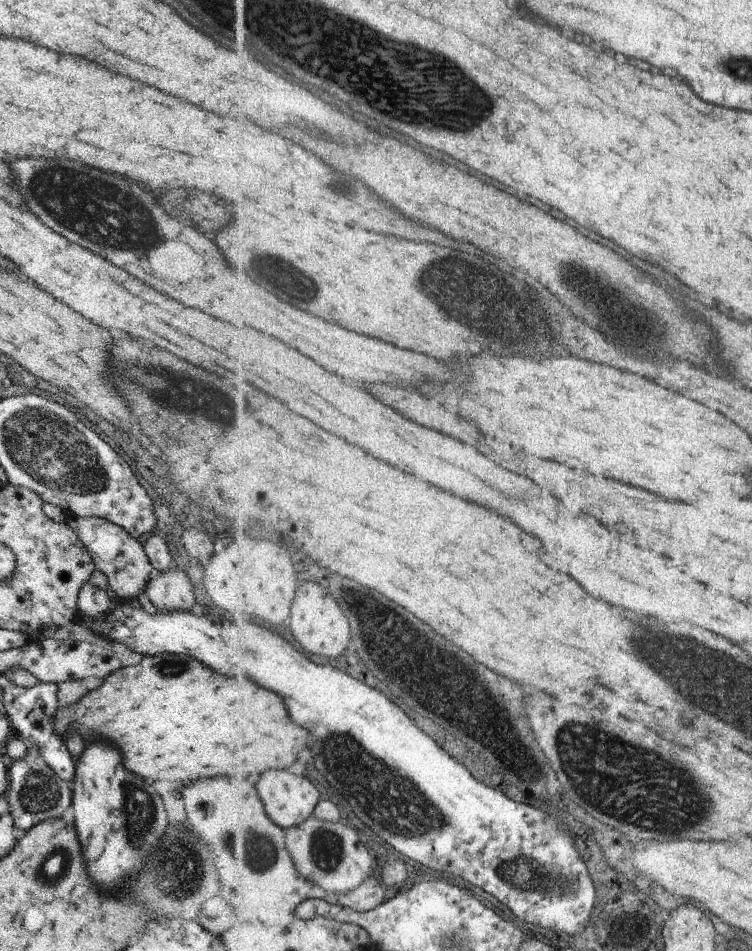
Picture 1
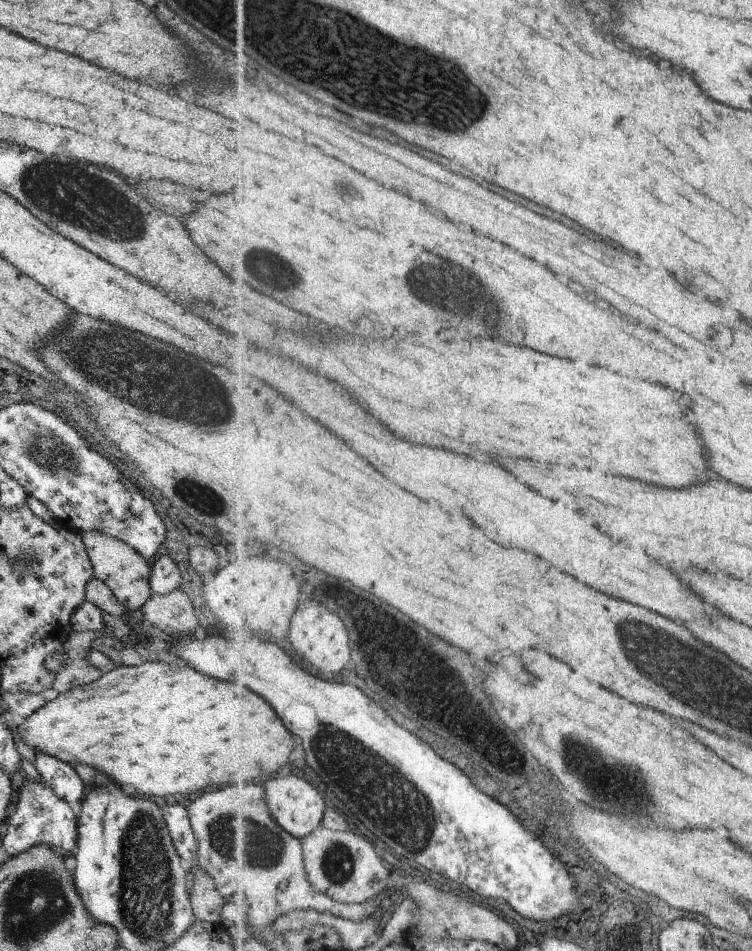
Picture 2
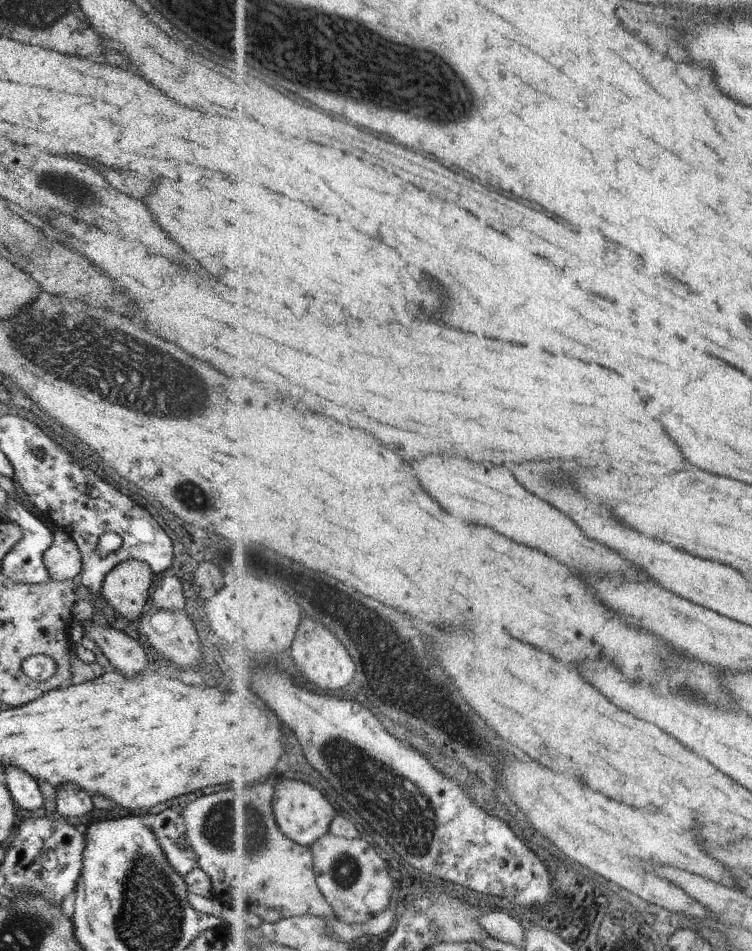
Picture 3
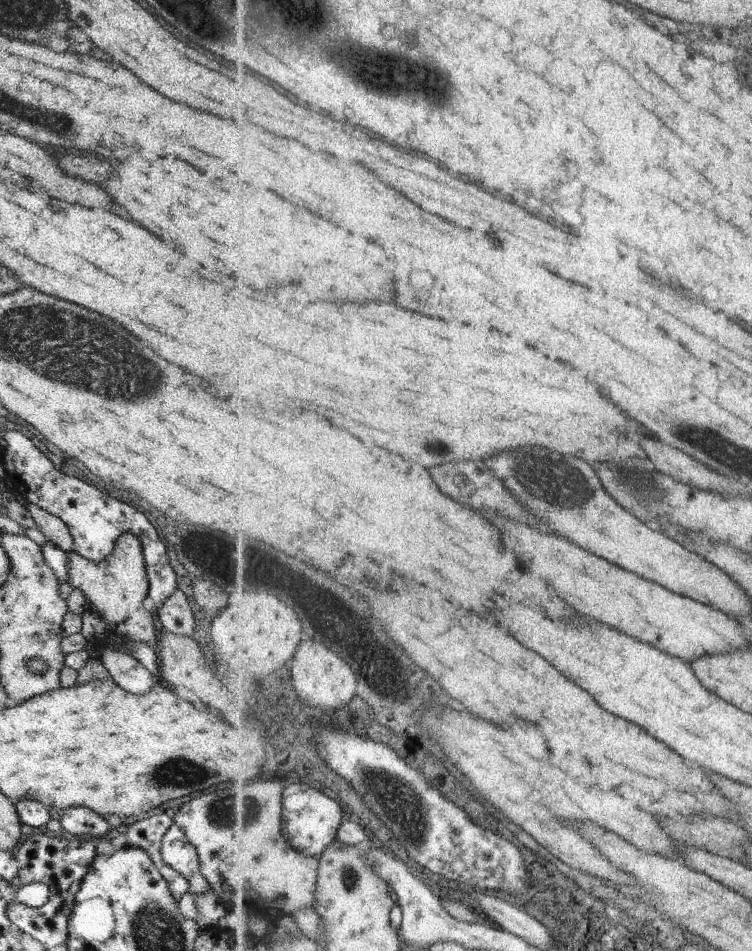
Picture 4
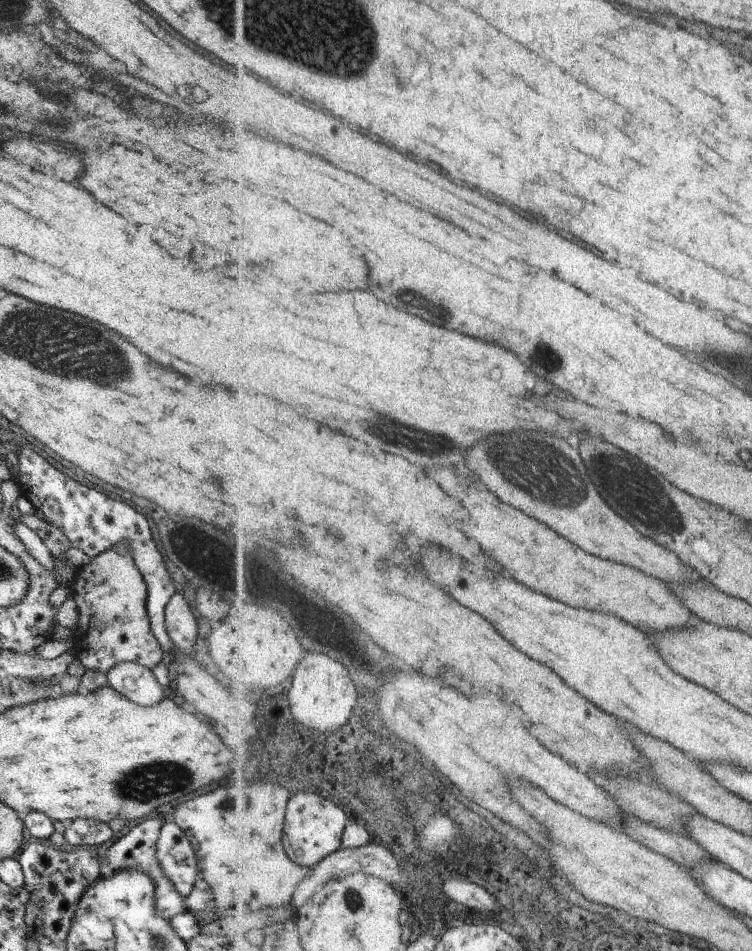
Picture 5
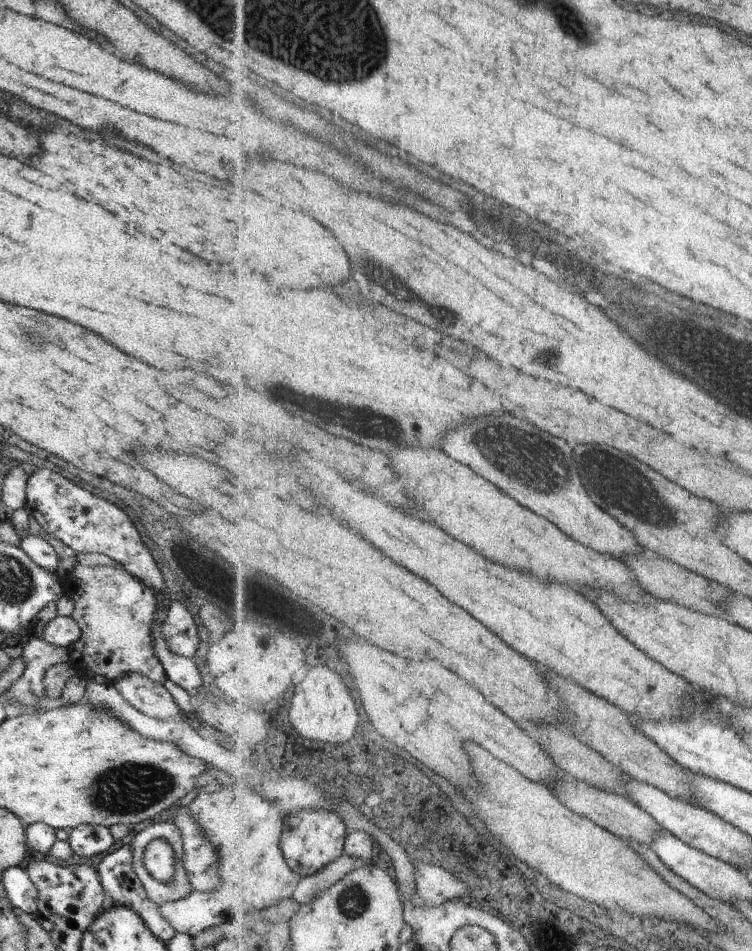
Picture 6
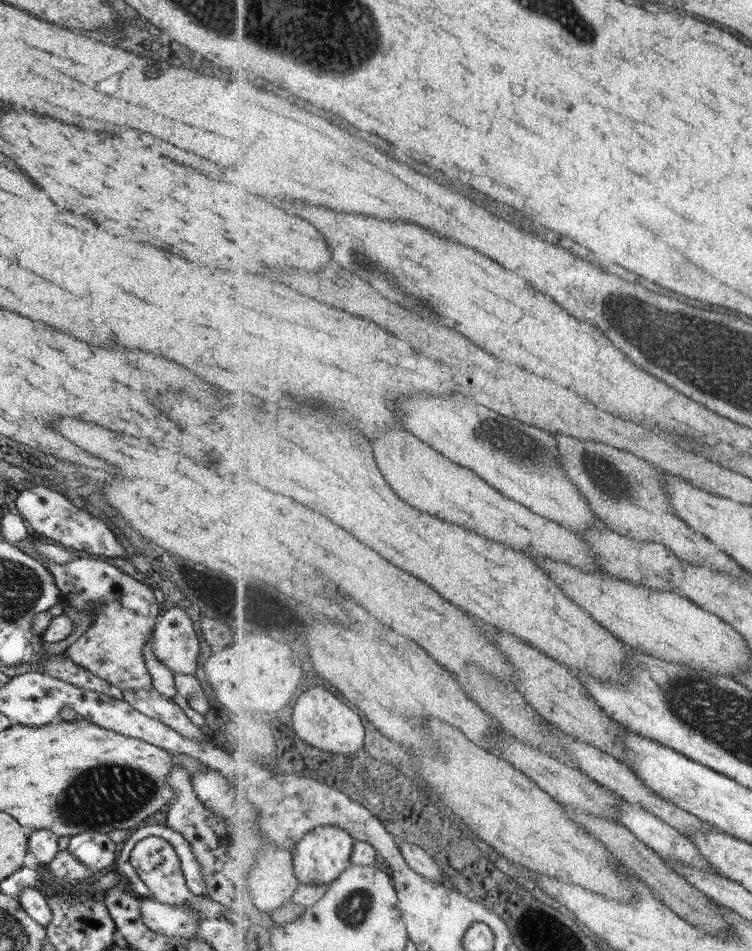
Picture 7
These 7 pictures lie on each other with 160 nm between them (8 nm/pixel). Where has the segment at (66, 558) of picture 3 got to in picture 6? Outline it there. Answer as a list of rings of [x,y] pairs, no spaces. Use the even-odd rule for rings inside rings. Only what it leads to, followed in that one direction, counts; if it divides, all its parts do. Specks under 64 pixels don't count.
[[[76,564],[71,572],[62,578],[64,593],[71,600],[73,609],[70,615],[80,631],[79,639],[67,647],[67,663],[71,669],[83,668],[89,678],[97,682],[112,684],[121,676],[139,674],[155,683],[166,679],[159,660],[153,656],[150,630],[155,620],[157,600],[154,593],[143,582],[130,576],[123,568],[109,566],[81,566]]]

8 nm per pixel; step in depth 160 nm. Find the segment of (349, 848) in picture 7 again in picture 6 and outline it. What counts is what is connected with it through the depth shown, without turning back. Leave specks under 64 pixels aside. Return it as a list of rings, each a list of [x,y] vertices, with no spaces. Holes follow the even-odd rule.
[[[309,808],[309,810],[301,810],[293,820],[286,821],[286,832],[283,834],[281,848],[291,869],[303,878],[339,860],[345,853],[349,833],[345,822],[335,811]]]

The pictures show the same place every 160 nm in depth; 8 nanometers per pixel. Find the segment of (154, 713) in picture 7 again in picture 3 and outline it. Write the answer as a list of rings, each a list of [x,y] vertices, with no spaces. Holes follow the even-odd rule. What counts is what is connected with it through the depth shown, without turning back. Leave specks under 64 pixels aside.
[[[79,623],[84,635],[93,641],[115,672],[127,678],[140,678],[148,668],[148,659],[136,640],[125,632],[101,624]]]

